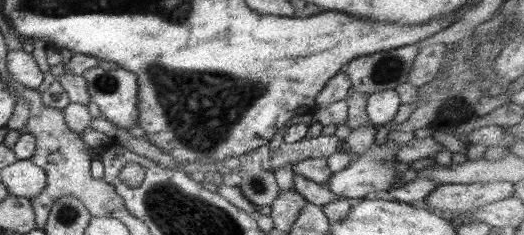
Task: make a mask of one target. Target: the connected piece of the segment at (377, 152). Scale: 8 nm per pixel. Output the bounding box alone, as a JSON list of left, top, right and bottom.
[326,139,400,200]

